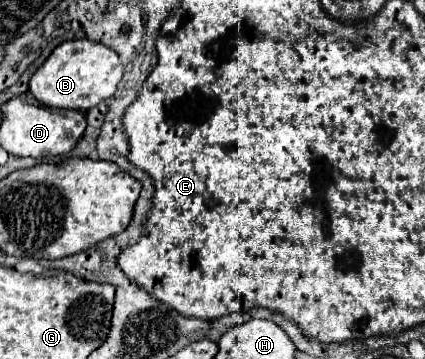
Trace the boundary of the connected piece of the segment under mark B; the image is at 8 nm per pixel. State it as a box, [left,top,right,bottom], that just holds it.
[29,38,123,112]

